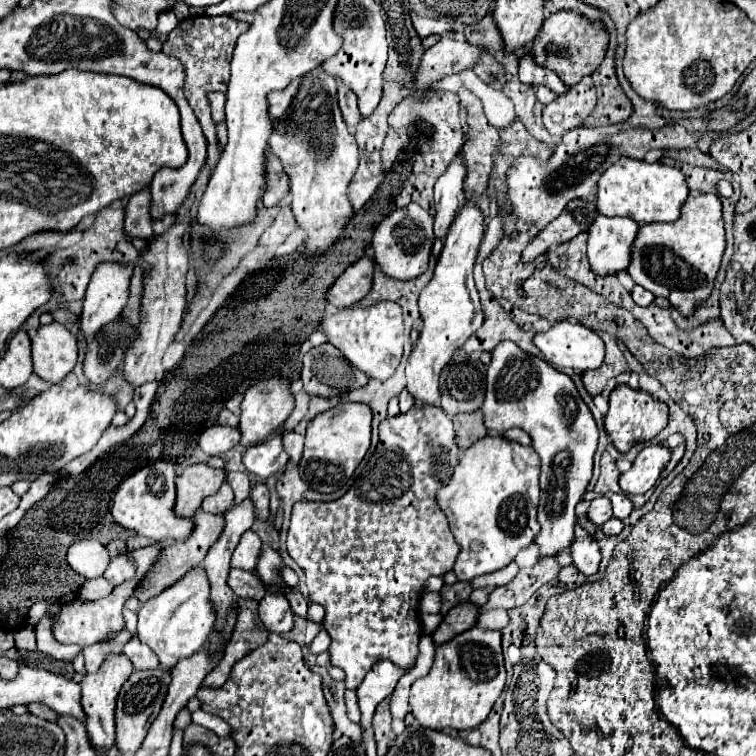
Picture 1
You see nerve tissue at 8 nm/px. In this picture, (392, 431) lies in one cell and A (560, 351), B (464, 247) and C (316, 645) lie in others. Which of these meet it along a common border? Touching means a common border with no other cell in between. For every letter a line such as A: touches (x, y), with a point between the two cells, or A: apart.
A: apart
B: touches (425, 404)
C: touches (330, 638)

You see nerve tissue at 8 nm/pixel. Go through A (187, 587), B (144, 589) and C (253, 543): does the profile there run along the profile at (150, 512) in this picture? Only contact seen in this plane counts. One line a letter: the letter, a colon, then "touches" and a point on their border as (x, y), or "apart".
A: apart
B: touches (188, 535)
C: apart

